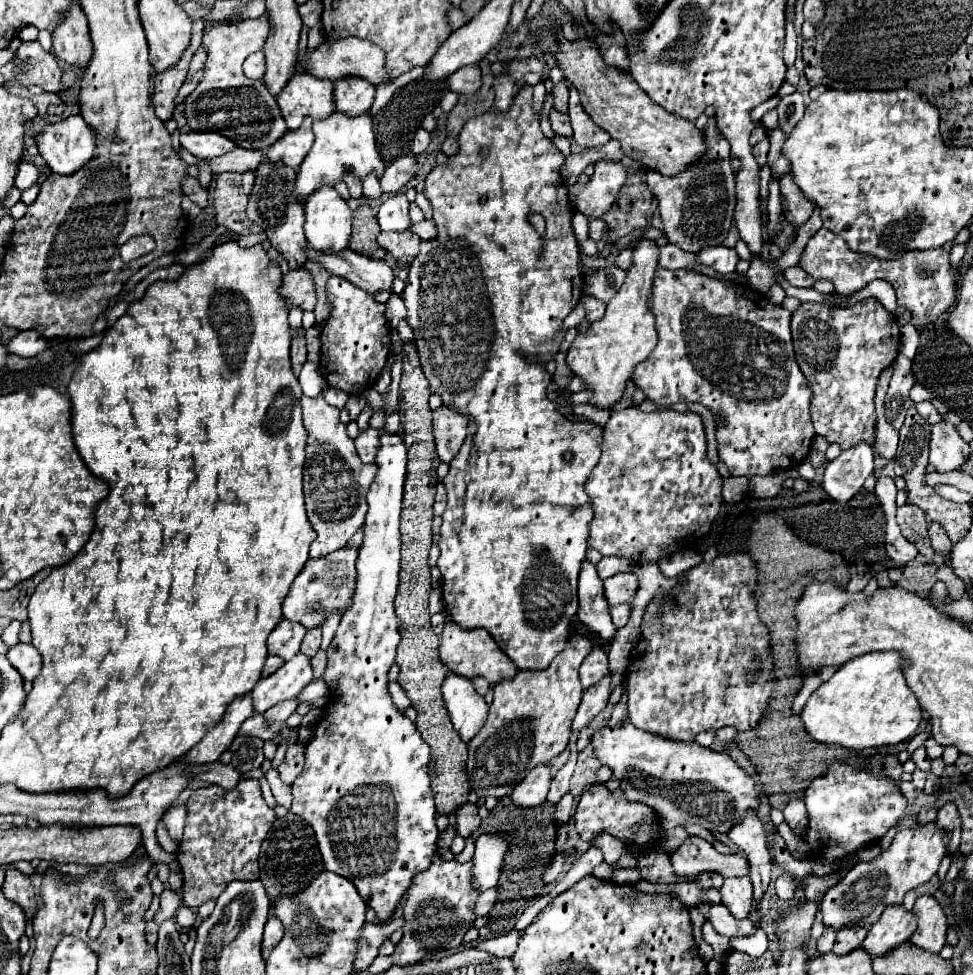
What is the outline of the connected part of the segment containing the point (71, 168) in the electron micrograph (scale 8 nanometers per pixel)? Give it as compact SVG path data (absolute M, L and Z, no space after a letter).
M79 116L45 124L37 134L37 148L55 174L73 174L93 156L97 136Z

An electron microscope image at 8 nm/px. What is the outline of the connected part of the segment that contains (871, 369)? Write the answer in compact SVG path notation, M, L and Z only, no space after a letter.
M867 298L849 308L839 308L831 304L801 304L791 316L791 334L797 364L807 378L813 392L811 400L811 420L817 434L825 436L827 442L837 442L841 448L853 446L853 442L869 442L875 438L875 384L879 374L893 364L899 354L899 326L895 316L887 312L879 300Z

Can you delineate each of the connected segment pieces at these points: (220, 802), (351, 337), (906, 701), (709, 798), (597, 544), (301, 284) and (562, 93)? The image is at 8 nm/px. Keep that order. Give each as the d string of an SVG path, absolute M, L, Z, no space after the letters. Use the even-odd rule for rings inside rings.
M241 780L233 790L205 786L193 790L187 802L189 814L183 840L177 846L177 862L183 872L183 902L197 908L209 898L217 898L233 880L259 878L259 850L265 834L275 822L273 808L267 806L259 780Z
M339 276L329 278L327 298L331 302L331 314L321 330L321 366L325 382L347 394L363 394L377 380L391 348L385 304Z
M873 652L865 656L857 656L843 666L835 670L835 674L823 682L807 700L801 720L805 724L805 730L809 736L823 744L837 744L843 748L873 748L873 746L887 746L887 744L899 744L903 740L909 740L921 722L921 706L913 690L907 686L901 666L901 656L897 652Z
M627 694L613 706L607 726L593 732L591 746L595 758L613 768L625 798L653 808L667 830L691 822L725 834L747 808L757 808L759 792L753 790L755 782L727 754L635 728L629 722Z
M635 406L621 412L613 410L603 432L601 460L585 482L595 510L587 542L603 556L619 556L633 562L659 562L709 532L719 514L721 480L717 468L707 460L705 430L701 416L695 412L659 410L647 414Z
M307 268L287 272L283 276L281 296L287 300L287 306L297 304L303 310L313 310L317 304L313 274Z
M559 82L559 84L553 88L553 96L555 96L553 108L555 108L557 112L567 112L567 102L569 102L567 82Z

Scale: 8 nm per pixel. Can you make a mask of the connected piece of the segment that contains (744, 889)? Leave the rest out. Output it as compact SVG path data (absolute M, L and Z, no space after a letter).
M725 876L721 886L723 904L735 918L747 918L753 904L753 884L749 876Z

